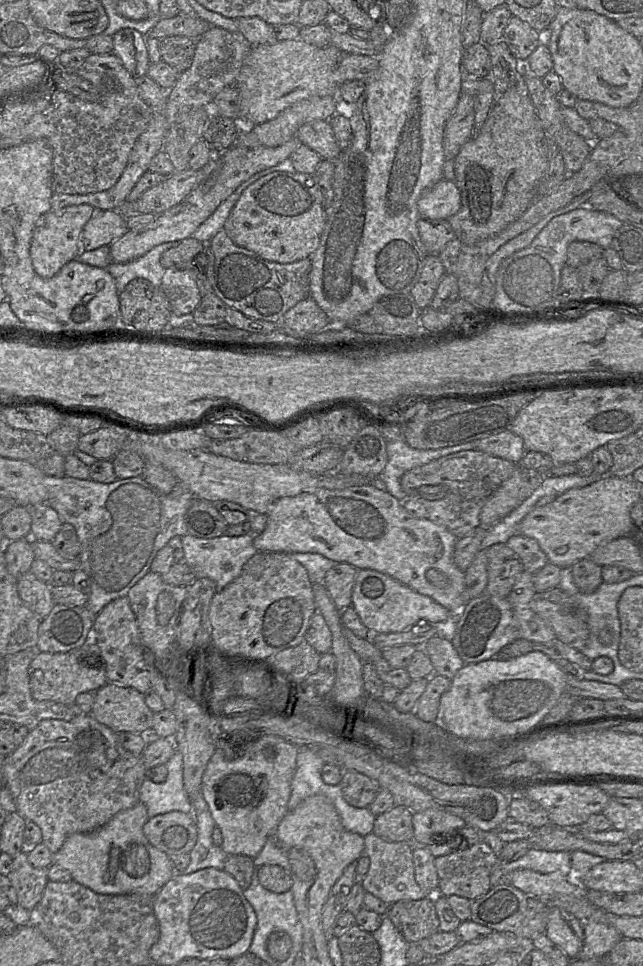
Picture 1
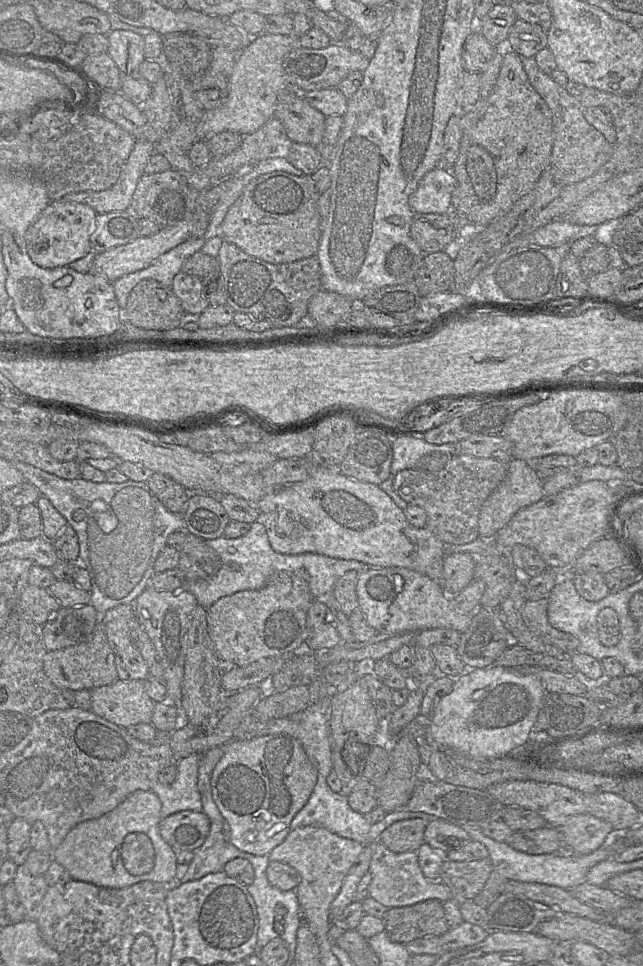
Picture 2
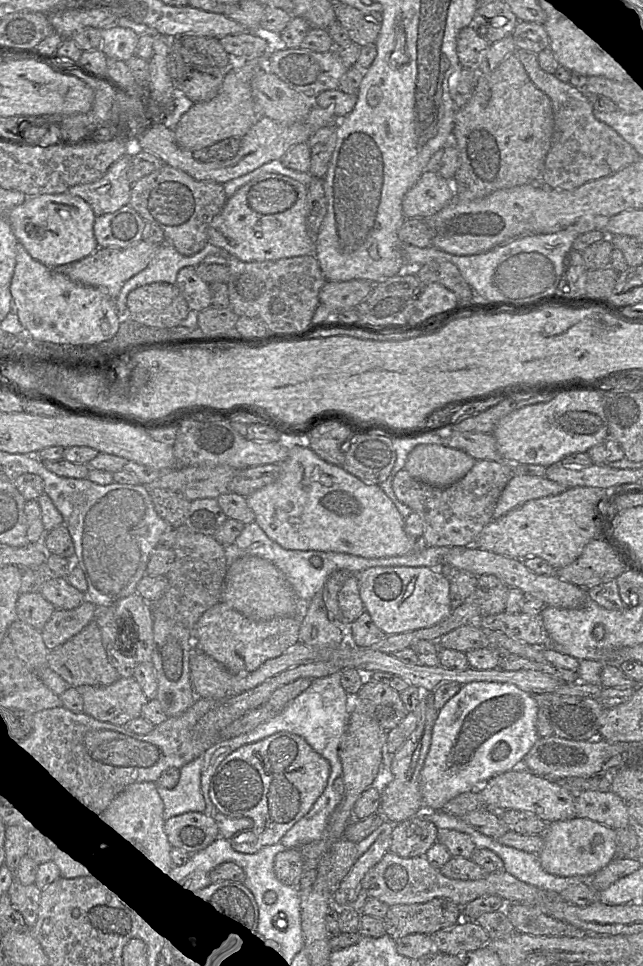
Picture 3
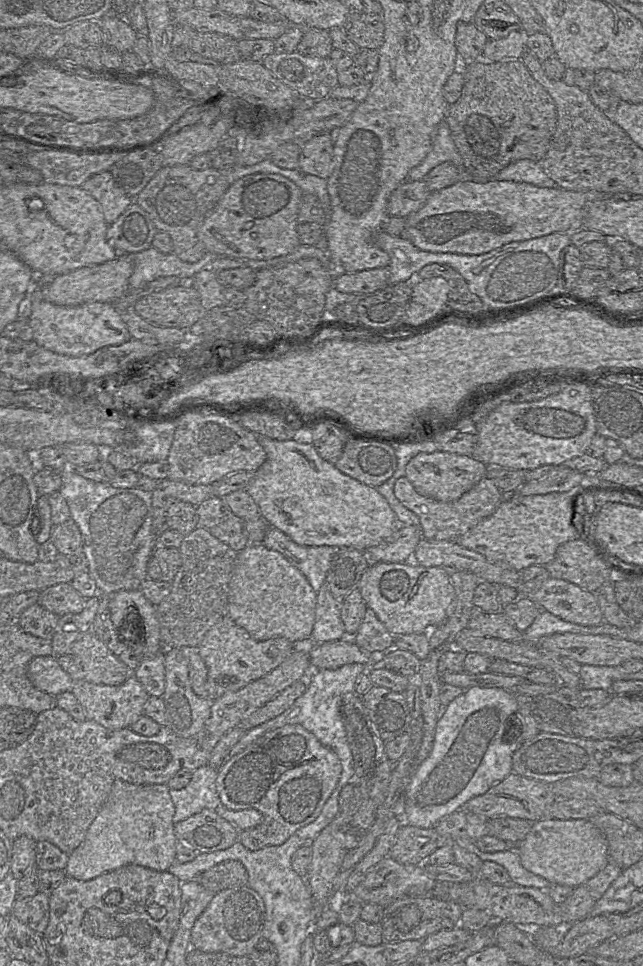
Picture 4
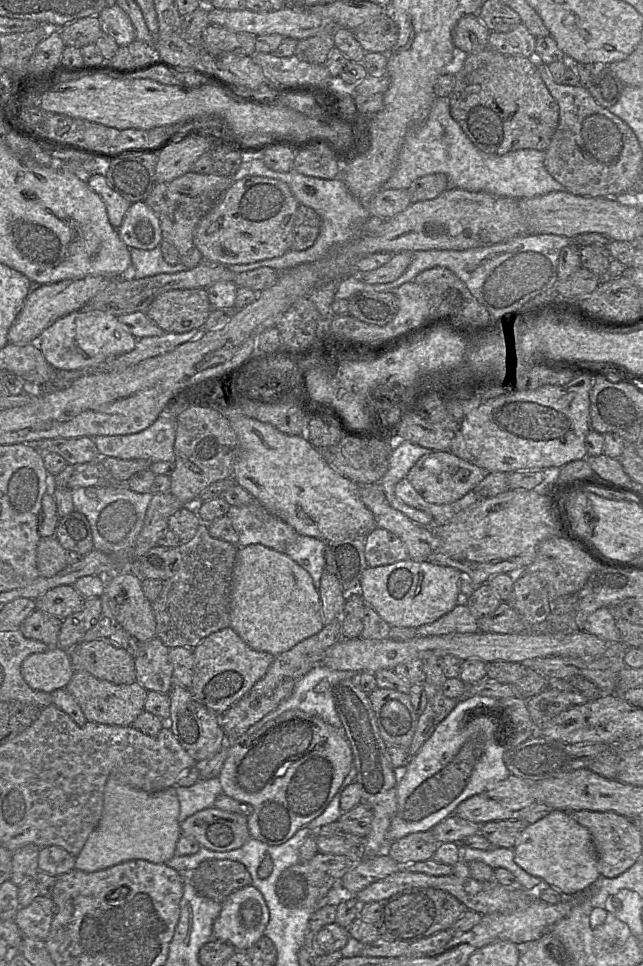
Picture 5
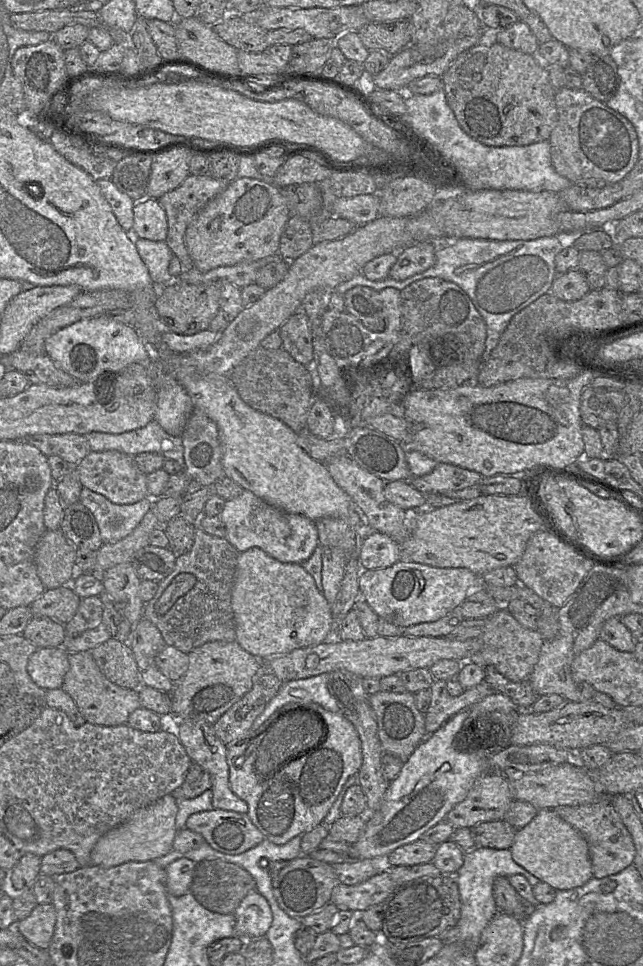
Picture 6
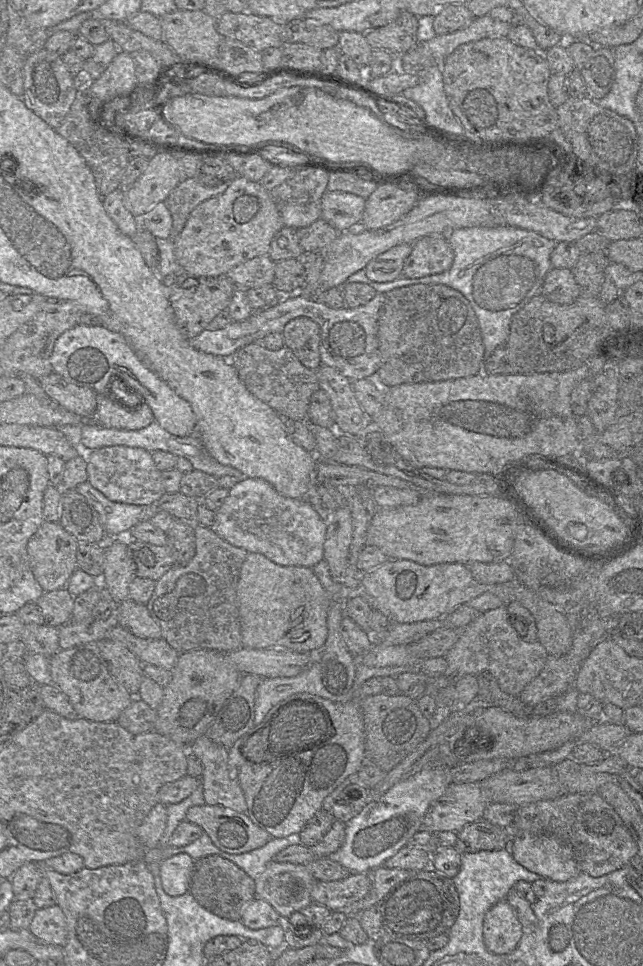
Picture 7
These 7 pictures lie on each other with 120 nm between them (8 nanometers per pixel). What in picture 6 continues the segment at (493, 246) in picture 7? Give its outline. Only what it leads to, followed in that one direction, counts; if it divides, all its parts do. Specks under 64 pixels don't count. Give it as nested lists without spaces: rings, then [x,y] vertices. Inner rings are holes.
[[[556,236],[533,240],[488,240],[459,238],[428,240],[437,245],[436,261],[427,270],[405,280],[389,277],[370,280],[362,272],[335,287],[333,291],[343,295],[354,286],[367,286],[376,291],[392,287],[399,291],[423,278],[437,277],[460,286],[470,297],[487,327],[486,356],[496,347],[500,336],[512,317],[543,294],[549,293],[555,277],[555,257],[563,249]]]

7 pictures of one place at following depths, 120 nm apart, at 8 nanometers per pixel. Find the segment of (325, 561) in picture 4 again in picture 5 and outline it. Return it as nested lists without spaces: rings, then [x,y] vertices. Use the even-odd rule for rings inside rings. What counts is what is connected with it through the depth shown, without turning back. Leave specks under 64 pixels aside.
[[[298,536],[284,552],[310,574],[317,590],[320,588],[325,569],[325,547],[325,541],[309,536]]]

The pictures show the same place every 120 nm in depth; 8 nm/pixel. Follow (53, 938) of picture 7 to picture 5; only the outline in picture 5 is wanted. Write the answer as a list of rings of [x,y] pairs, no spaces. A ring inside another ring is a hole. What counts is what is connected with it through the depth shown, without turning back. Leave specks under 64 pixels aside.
[[[39,895],[30,905],[18,909],[14,922],[24,936],[45,941],[54,915],[52,898]]]

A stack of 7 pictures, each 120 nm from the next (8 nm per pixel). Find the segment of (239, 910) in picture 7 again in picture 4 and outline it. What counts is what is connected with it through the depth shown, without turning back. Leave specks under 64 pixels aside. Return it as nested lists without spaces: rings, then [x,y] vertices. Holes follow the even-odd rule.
[[[226,860],[201,873],[196,879],[205,889],[217,893],[236,886],[247,885],[248,873],[237,860]]]

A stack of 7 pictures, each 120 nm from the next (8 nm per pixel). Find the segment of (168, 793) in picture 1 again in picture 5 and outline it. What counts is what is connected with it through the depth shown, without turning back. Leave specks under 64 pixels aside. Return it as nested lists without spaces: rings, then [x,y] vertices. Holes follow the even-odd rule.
[[[218,777],[199,779],[189,787],[175,786],[175,791],[179,800],[179,825],[194,813],[214,806],[216,798],[222,793]]]

